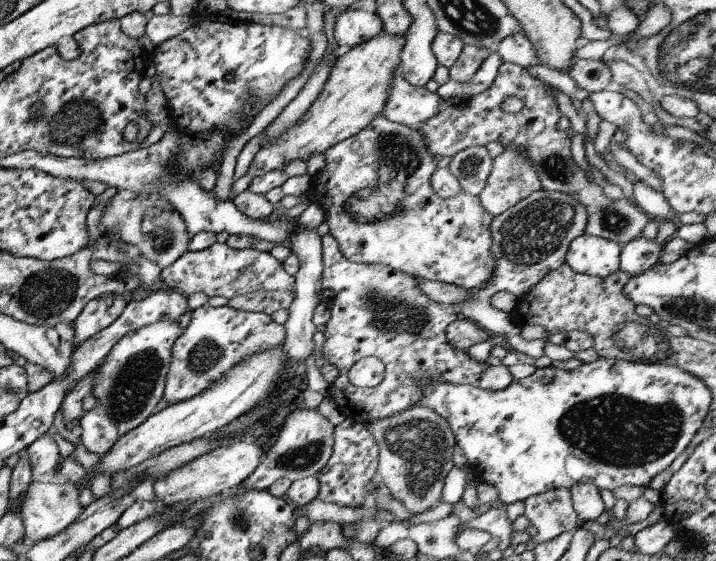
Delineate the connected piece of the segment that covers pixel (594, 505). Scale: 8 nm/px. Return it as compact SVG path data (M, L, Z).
M573 484L569 488L569 494L579 523L593 521L604 512L604 504L601 501L599 490L593 484Z

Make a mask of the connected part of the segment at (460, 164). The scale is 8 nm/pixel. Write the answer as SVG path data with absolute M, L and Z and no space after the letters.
M471 146L451 157L448 170L462 193L478 196L491 171L491 158L483 146Z

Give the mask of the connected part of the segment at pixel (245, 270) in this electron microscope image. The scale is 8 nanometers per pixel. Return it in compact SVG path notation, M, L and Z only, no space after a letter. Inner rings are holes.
M214 243L200 252L186 251L169 267L161 269L164 287L189 296L203 292L209 297L223 297L227 300L249 294L250 292L273 292L293 290L294 276L288 276L282 268L282 262L271 256L270 252L259 252L249 247L231 249L226 243Z

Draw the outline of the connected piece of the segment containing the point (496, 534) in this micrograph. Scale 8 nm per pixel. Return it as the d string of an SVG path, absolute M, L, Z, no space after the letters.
M501 505L499 508L490 508L477 518L467 520L467 522L460 522L454 538L457 538L457 533L461 532L463 528L474 528L487 532L492 538L499 538L502 544L510 541L515 541L512 537L512 523L506 515L506 506Z

